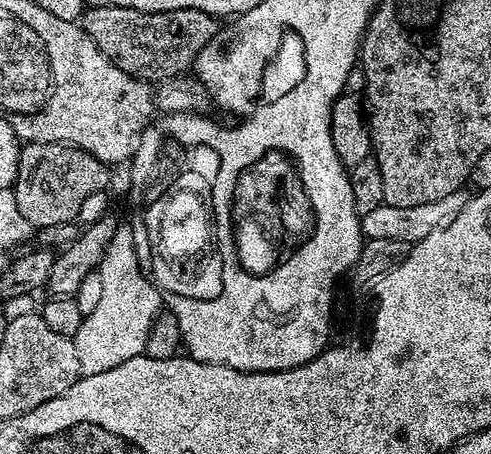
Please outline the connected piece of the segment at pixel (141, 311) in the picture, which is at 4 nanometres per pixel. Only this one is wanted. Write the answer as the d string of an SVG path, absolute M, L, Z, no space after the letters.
M125 223L118 224L101 258L97 273L102 278L102 294L95 309L82 321L73 337L83 377L107 372L131 357L144 354L147 333L162 308L161 295L144 273L135 249L135 235Z

